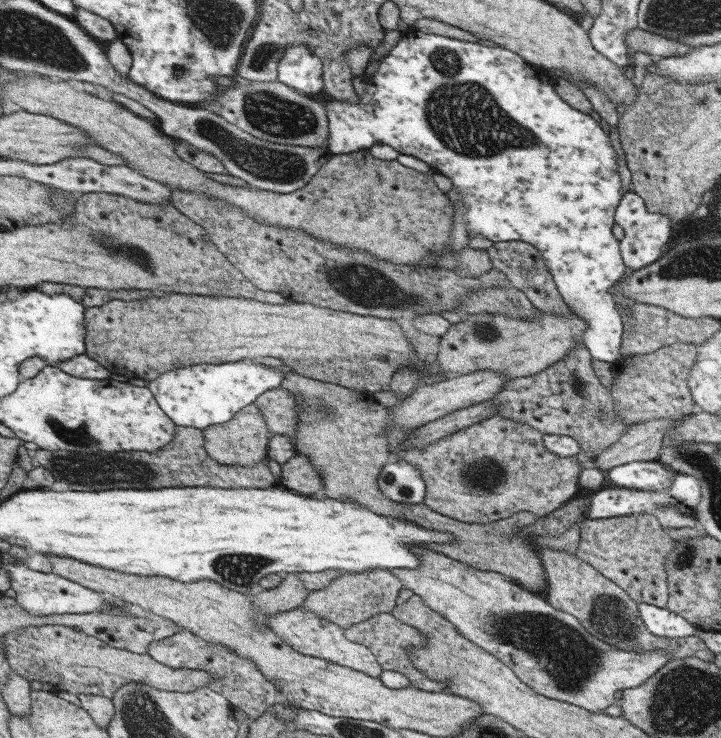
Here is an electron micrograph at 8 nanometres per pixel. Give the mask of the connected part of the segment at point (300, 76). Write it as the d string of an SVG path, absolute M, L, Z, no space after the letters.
M293 44L283 48L281 58L275 66L277 82L299 90L299 94L311 96L321 92L321 60L311 48L303 44Z

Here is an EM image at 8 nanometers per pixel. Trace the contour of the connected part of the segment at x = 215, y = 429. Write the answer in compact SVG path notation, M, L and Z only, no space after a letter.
M249 404L247 408L239 410L227 424L213 424L203 430L203 436L207 436L207 452L211 456L217 456L215 460L221 464L241 464L241 466L251 466L259 464L261 460L267 458L267 448L271 446L273 434L267 428L267 416L263 416L263 408L259 404Z

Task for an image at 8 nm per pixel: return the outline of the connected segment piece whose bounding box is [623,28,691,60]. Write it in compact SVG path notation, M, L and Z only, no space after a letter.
M637 28L629 30L623 36L623 46L625 46L627 54L647 54L647 56L653 56L657 60L671 58L671 56L683 56L691 50L679 42L673 42L673 40L663 38L663 36L649 34L649 32L643 32Z

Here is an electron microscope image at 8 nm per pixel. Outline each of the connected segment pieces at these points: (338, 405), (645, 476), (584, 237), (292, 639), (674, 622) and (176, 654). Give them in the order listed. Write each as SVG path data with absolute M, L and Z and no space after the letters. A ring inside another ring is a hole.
M287 372L285 380L281 382L281 388L289 390L295 398L299 398L303 404L309 406L309 408L305 408L299 414L301 422L299 422L299 428L295 432L297 438L293 440L293 446L295 446L297 454L305 454L311 460L311 464L315 464L315 468L321 472L321 476L323 476L323 494L325 496L351 498L351 500L357 500L357 504L363 504L367 510L371 510L375 514L385 514L385 516L395 516L395 518L407 518L409 522L415 522L419 528L437 528L443 534L451 534L455 538L453 544L431 544L427 548L431 552L449 556L449 558L465 564L467 568L475 568L479 572L495 572L495 574L503 576L507 582L513 582L515 586L519 586L521 590L527 590L531 594L543 596L543 592L547 588L547 576L545 576L545 570L543 570L543 562L541 562L539 554L533 548L533 540L521 536L521 530L525 526L535 524L535 520L537 520L535 516L531 516L529 512L519 512L519 514L513 514L513 516L509 516L505 520L499 520L499 522L465 524L465 522L457 522L453 518L441 516L441 514L429 510L425 504L415 504L413 508L409 508L409 506L401 506L401 504L395 504L395 502L387 500L379 492L379 486L375 486L375 478L379 476L383 464L389 462L389 450L387 450L389 442L387 442L387 436L385 436L385 428L389 424L389 418L387 418L389 412L381 404L377 404L373 396L369 396L365 392L353 392L349 388L341 388L337 384L329 384L329 382L305 378L305 376L293 374L293 372ZM321 406L329 406L333 410L333 414L331 416L319 414L317 408L321 408Z
M641 460L611 468L609 472L605 472L605 478L619 488L635 492L663 492L673 486L677 474L659 464L657 460Z
M409 28L407 32L401 34L399 42L391 48L391 52L379 60L379 66L375 68L375 72L365 78L367 78L365 92L361 96L359 94L355 96L357 98L355 104L339 102L339 100L325 102L327 104L327 108L325 108L327 120L329 120L329 134L327 134L325 148L329 148L331 154L349 154L349 152L357 152L357 150L369 150L369 146L389 146L403 156L413 156L419 162L427 164L435 174L445 176L457 194L457 200L451 202L451 240L447 240L443 244L445 246L443 250L429 252L431 258L435 258L435 262L437 262L447 252L467 248L467 244L475 238L487 238L493 244L495 242L511 242L511 240L531 244L539 252L543 266L551 274L553 284L555 284L557 292L561 294L563 302L567 304L567 308L573 314L579 314L579 318L583 318L589 324L583 334L583 346L589 350L589 356L593 358L593 362L615 364L617 360L621 360L623 358L621 356L621 340L623 340L625 326L617 312L615 300L611 296L611 288L615 288L617 280L623 276L623 272L627 268L621 258L621 248L617 248L617 240L611 236L611 226L615 222L615 210L619 206L619 176L615 172L617 168L615 168L613 148L609 146L599 124L589 114L573 110L571 106L567 106L567 102L559 100L559 94L553 92L551 78L543 70L539 70L539 66L529 66L519 56L515 56L511 50L503 50L499 46L481 46L475 42L463 42L463 40L437 36L437 34L423 34L423 32L415 32L413 28Z
M301 608L281 612L281 614L275 614L273 618L269 618L267 626L279 636L281 642L287 642L287 646L291 646L291 650L295 650L303 656L313 656L313 658L319 658L319 660L327 660L327 662L351 668L355 672L363 672L371 678L379 678L381 672L383 672L381 664L377 662L377 658L371 654L371 650L367 646L359 646L359 644L349 642L345 638L343 630L339 630L337 624L331 624L329 620L315 616L313 612L303 612Z
M639 604L637 608L641 622L645 624L647 632L651 632L653 636L677 640L677 638L689 638L697 630L691 622L665 608L657 608L651 604Z
M181 630L179 634L153 642L149 656L159 660L165 666L175 666L175 668L191 668L191 670L201 670L201 672L209 672L211 680L205 682L205 688L209 688L215 694L221 694L231 708L235 710L243 710L247 714L249 720L255 720L259 716L263 716L267 712L267 708L271 708L275 704L275 694L277 688L257 670L257 666L247 660L247 658L239 658L235 652L231 652L225 646L219 644L211 644L205 640L199 640L199 636L195 636L189 630Z

